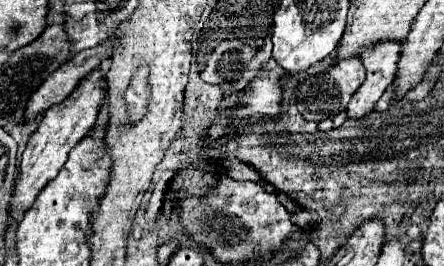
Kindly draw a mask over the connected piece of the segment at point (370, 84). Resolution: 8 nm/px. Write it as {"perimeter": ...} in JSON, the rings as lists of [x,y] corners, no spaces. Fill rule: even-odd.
{"perimeter":[[[389,39],[379,41],[373,47],[359,53],[367,77],[349,101],[347,113],[351,119],[365,117],[365,113],[373,111],[373,105],[381,99],[381,95],[391,85],[397,73],[399,53],[401,53],[401,41],[389,41]]]}

